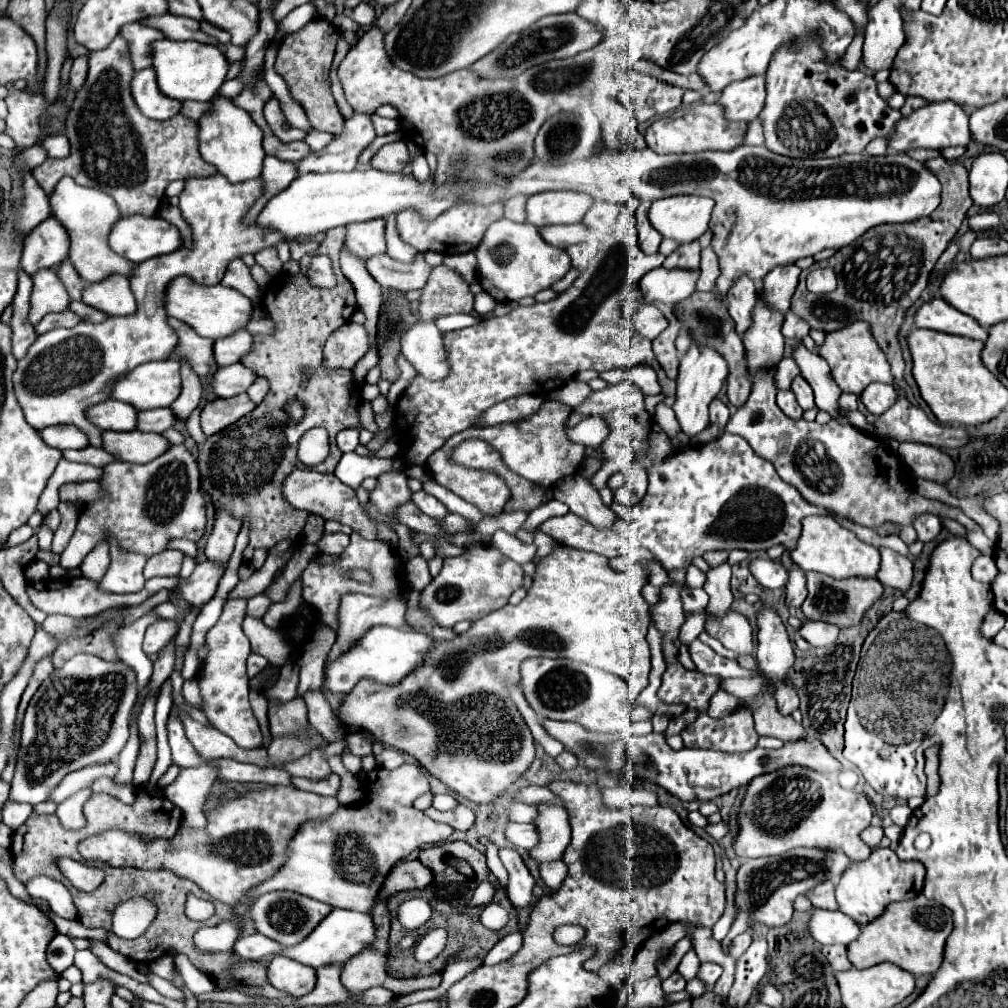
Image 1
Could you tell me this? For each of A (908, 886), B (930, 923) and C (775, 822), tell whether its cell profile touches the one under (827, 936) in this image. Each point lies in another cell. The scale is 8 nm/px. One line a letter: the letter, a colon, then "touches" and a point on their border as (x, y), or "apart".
A: touches (851, 917)
B: touches (857, 937)
C: apart

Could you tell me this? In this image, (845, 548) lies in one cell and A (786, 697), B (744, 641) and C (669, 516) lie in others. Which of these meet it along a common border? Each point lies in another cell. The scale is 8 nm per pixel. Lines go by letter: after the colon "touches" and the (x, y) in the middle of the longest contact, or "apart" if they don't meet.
A: apart
B: apart
C: touches (839, 524)

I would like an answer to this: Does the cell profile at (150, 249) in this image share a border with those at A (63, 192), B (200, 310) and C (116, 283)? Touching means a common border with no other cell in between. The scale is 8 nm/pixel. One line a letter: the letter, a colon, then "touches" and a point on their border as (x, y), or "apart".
A: touches (115, 251)
B: apart
C: apart

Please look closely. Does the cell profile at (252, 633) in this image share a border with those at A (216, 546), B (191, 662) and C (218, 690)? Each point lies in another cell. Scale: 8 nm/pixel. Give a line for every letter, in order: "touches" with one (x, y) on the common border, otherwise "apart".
A: apart
B: apart
C: touches (246, 635)

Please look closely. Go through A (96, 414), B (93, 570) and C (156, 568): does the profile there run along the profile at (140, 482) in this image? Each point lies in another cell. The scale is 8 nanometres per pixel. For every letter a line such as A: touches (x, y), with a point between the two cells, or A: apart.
A: apart
B: touches (91, 549)
C: touches (157, 553)

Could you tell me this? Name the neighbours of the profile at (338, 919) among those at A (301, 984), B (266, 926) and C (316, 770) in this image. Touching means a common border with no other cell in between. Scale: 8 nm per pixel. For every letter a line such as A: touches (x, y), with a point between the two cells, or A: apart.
A: touches (299, 961)
B: touches (310, 932)
C: apart

